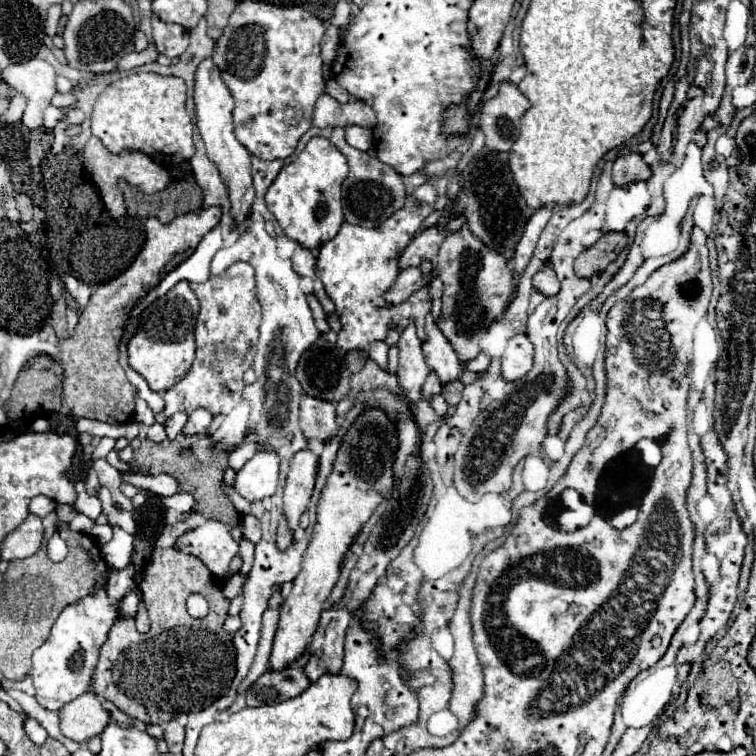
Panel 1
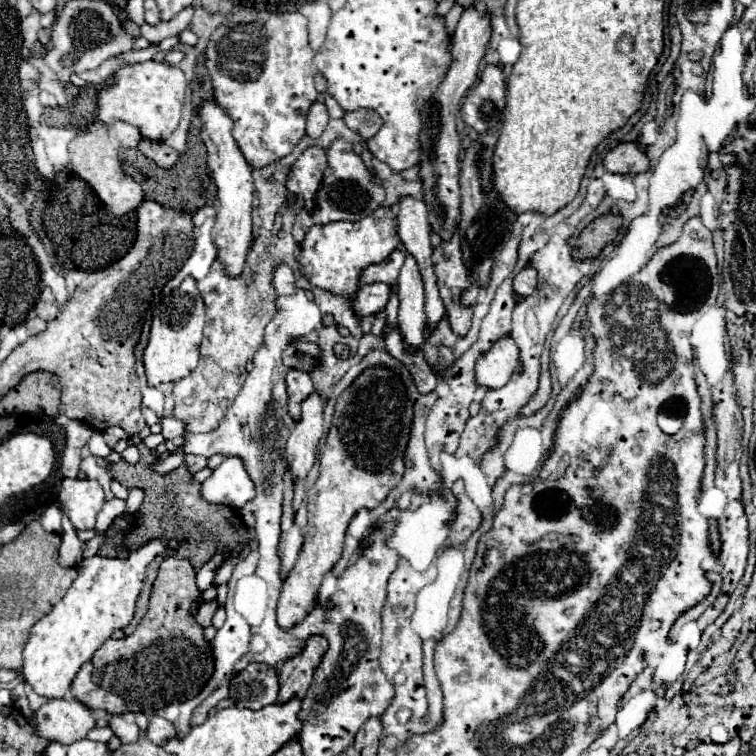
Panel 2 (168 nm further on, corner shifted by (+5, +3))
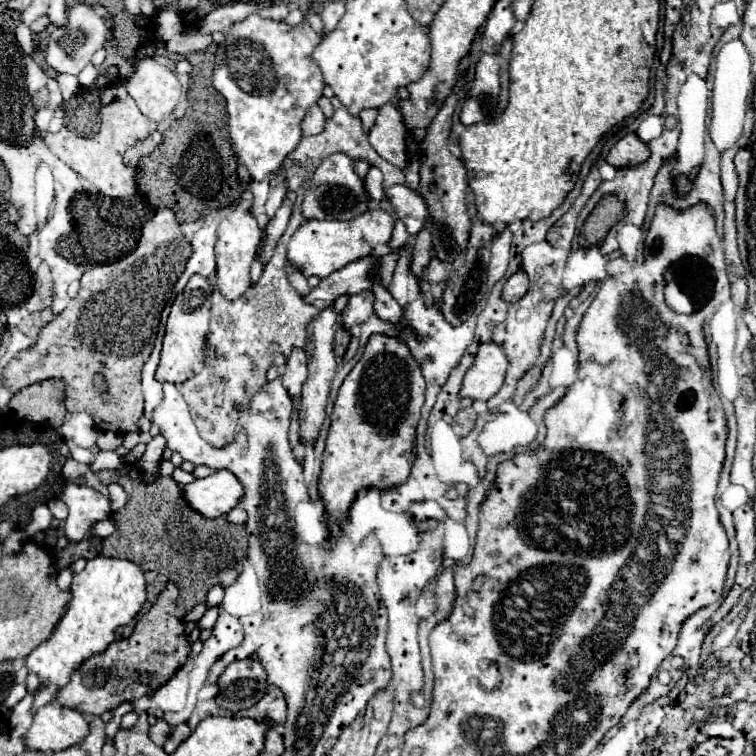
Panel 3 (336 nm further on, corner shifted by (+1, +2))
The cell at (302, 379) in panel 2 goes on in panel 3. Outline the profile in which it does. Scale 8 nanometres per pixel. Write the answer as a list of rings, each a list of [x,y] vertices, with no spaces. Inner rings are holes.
[[[292,348],[290,356],[286,358],[286,370],[282,374],[284,386],[288,390],[288,394],[292,398],[300,396],[302,384],[308,376],[308,360],[306,360],[306,352],[302,348]]]

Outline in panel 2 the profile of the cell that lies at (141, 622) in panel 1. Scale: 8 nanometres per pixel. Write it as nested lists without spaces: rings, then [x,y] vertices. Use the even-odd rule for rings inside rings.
[[[144,443],[138,445],[138,451],[140,451],[140,461],[136,465],[130,465],[126,461],[120,461],[118,465],[110,465],[110,471],[114,475],[116,481],[120,481],[124,487],[140,487],[144,489],[146,497],[144,497],[144,503],[140,505],[140,517],[138,517],[138,527],[126,537],[124,541],[124,549],[128,547],[134,547],[134,545],[144,545],[148,539],[154,539],[154,537],[176,537],[180,539],[180,547],[176,551],[166,551],[162,553],[160,557],[154,559],[154,563],[148,567],[146,571],[146,579],[144,579],[144,587],[140,591],[140,599],[136,601],[136,615],[132,619],[132,623],[124,629],[126,635],[130,635],[136,625],[140,623],[142,619],[142,613],[148,611],[148,595],[150,595],[150,587],[152,587],[152,581],[156,577],[156,571],[158,571],[158,565],[164,557],[172,555],[172,557],[182,557],[182,559],[190,559],[194,569],[198,571],[212,555],[214,551],[218,549],[226,549],[226,551],[232,551],[236,547],[244,547],[248,545],[250,541],[250,533],[246,529],[246,525],[240,521],[240,515],[236,513],[236,509],[232,507],[226,507],[226,505],[212,505],[208,501],[204,501],[204,497],[200,495],[200,483],[194,481],[194,475],[186,469],[186,465],[180,465],[178,469],[166,473],[166,475],[160,475],[156,473],[152,467],[156,463],[156,455],[144,447]]]

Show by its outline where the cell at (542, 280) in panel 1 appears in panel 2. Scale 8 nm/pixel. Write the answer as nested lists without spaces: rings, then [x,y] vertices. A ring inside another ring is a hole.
[[[530,265],[530,267],[522,269],[522,271],[516,275],[516,279],[514,279],[514,291],[516,291],[518,295],[522,295],[522,297],[528,297],[528,295],[532,295],[532,293],[536,291],[536,283],[538,283],[538,273],[536,273],[536,269]]]

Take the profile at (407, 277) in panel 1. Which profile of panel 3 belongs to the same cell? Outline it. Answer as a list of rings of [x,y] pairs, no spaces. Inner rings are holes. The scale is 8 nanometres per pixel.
[[[368,290],[368,292],[360,292],[356,296],[350,296],[346,308],[342,310],[340,318],[342,318],[342,324],[346,326],[356,326],[356,324],[362,324],[370,318],[370,314],[374,314],[374,294]]]

